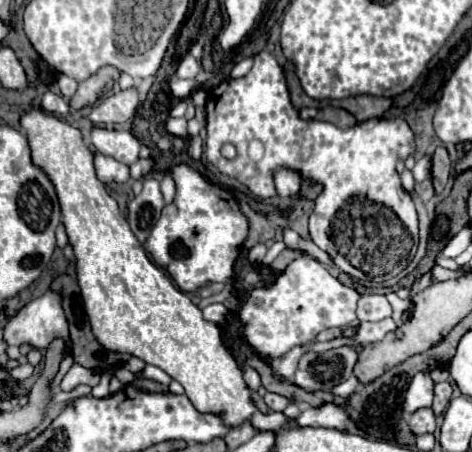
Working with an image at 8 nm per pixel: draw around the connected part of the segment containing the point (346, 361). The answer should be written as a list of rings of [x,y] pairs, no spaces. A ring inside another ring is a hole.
[[[341,346],[325,352],[307,350],[299,358],[297,372],[291,378],[291,384],[295,384],[305,392],[317,392],[317,390],[329,392],[353,374],[355,362],[357,352],[353,346]]]

